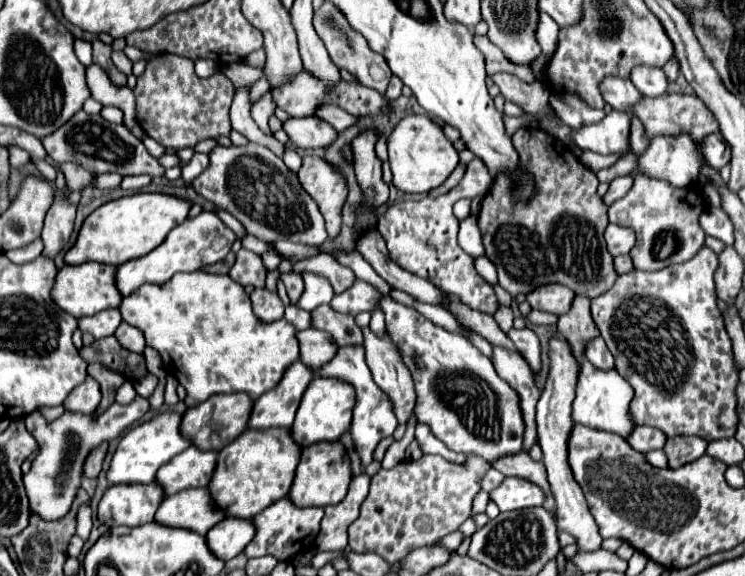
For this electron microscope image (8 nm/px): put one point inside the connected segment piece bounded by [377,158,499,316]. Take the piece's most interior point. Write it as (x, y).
(421, 237)

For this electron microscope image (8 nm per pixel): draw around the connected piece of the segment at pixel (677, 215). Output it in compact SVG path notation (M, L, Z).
M635 174L631 190L609 206L609 222L635 230L637 242L629 252L635 268L661 270L691 260L705 246L705 232L699 224L699 216L705 212L705 208L707 202L697 184L675 188L667 180Z

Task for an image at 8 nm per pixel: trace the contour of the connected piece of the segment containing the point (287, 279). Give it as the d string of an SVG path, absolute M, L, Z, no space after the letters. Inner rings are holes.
M287 272L279 276L287 288L287 294L291 298L291 304L295 304L299 300L299 296L303 294L303 276L295 274L295 272Z

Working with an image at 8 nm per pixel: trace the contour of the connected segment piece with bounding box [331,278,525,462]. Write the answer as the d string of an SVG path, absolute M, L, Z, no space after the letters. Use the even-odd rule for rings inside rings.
M359 278L351 288L335 294L331 306L341 314L355 316L361 310L371 312L377 302L385 312L387 332L401 350L403 360L413 374L417 392L417 420L429 424L433 434L453 452L457 452L455 446L459 446L461 454L477 454L487 462L521 450L525 420L519 406L519 394L497 374L493 362L483 356L467 338L435 326L417 310L395 302L391 296L381 296L369 282Z

